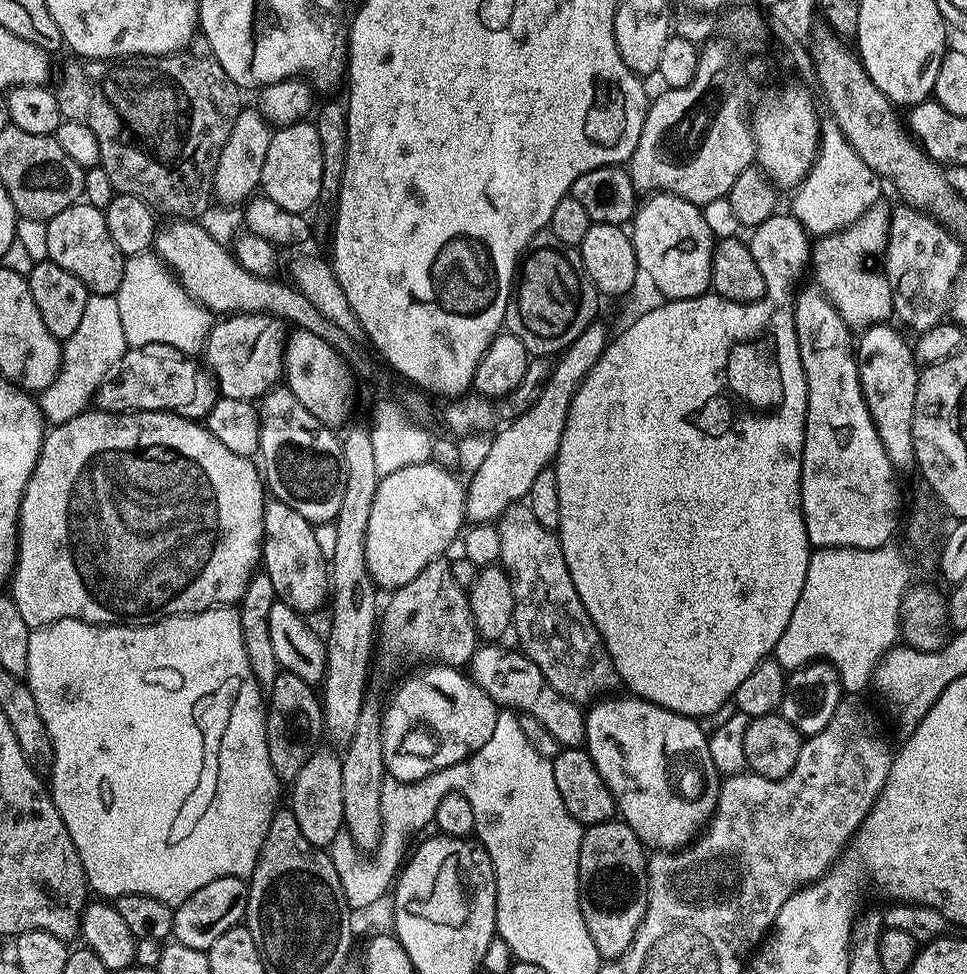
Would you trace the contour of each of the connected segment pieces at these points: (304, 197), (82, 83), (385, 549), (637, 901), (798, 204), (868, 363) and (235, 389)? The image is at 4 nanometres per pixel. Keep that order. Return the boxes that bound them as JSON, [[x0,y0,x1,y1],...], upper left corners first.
[[259,122,323,214],[54,51,242,218],[364,462,466,590],[578,818,648,958],[791,118,881,238],[855,322,921,470],[206,314,285,402]]

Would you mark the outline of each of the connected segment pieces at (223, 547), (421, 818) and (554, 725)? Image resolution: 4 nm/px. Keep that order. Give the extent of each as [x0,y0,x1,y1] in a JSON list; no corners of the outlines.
[[10,410,266,629],[330,760,472,908],[470,642,586,748]]

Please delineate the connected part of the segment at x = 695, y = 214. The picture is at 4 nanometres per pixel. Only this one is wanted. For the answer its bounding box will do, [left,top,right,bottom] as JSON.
[630,191,714,300]

